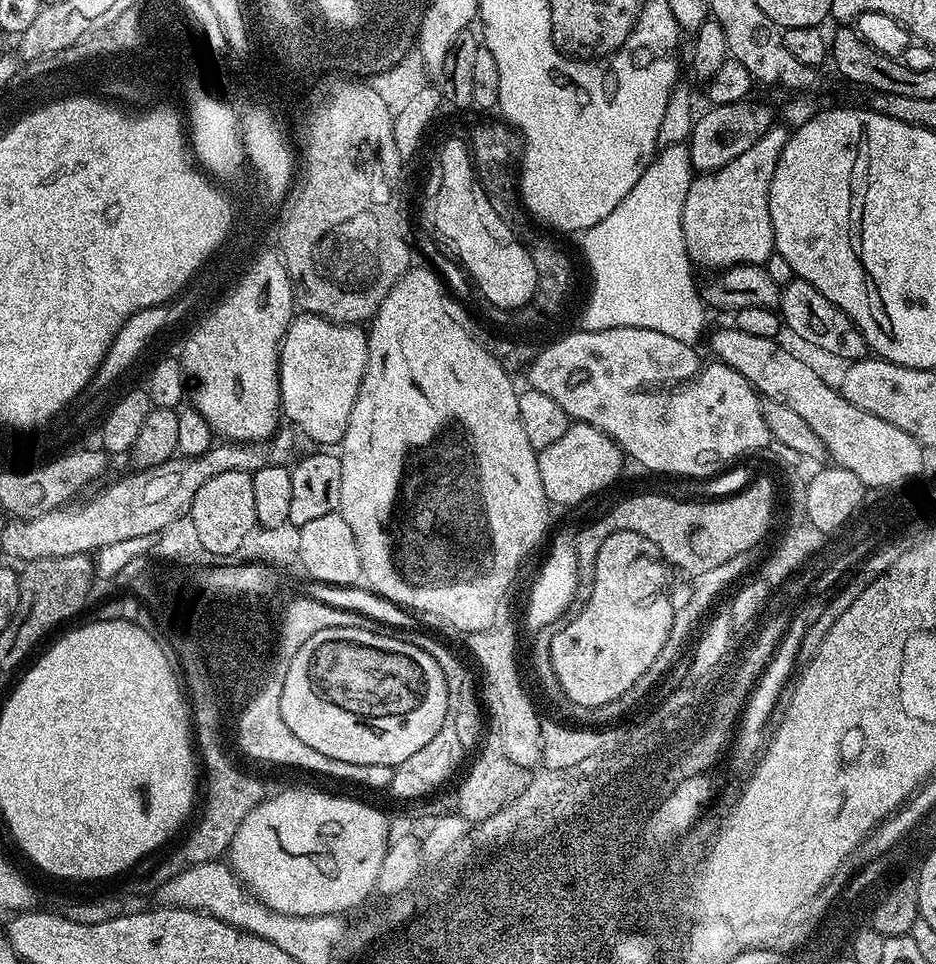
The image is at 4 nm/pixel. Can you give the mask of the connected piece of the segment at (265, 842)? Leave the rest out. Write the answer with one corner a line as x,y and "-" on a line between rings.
288,788
277,796
269,795
261,804
256,804
246,818
242,818
242,826
234,834
232,843
226,849
227,859
230,861
232,871
240,877
244,887
252,893
256,899
261,900
265,906
275,912
281,912
287,916
335,916
348,914
351,908
356,908
360,903
367,901
369,888
375,880
377,868
380,866
380,857
384,851
384,815
383,811
371,808
360,800
351,800
348,796
331,796
328,792
315,792
312,788

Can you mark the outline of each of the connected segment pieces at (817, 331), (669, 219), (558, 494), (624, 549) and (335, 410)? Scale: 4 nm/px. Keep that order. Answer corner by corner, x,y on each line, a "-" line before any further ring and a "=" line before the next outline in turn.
794,278
790,283
783,285
780,290
780,318
785,329
788,328
800,340
805,340
812,348
825,352
828,356
837,356
843,362
863,360
869,355
870,349
864,336
856,329
852,319
830,298
826,298
810,282
=
687,143
661,147
653,156
652,163
646,166
642,178
638,178
638,182
634,182
630,194
626,194
626,198
622,198
622,202
618,202
618,206
614,206
614,210
610,210
610,214
606,214
606,218
602,218
602,222
598,222
593,228
583,233
584,256
588,259
589,270
592,271
592,297
589,298
588,305
584,308
584,317
581,318
579,324
583,331
597,332
598,330
610,330
611,328
641,328
642,330
658,330
658,334
667,334
669,338
678,338
678,342
686,342
691,345
697,343
696,339
703,334
704,323
707,322
710,312
705,305
701,289
698,284
696,288
696,280
692,277
694,265
688,259
686,240
682,234
682,206
686,206
686,194
690,194
693,179
694,169
=
569,423
558,442
538,452
538,474
542,474
542,490
546,490
549,505
580,504
587,496
610,487
620,476
620,460
619,446
602,430
589,424
=
615,532
610,534
610,538
606,538
606,542
602,542
602,550
598,550
598,558
596,559
596,569
594,570
594,590
591,591
591,597
586,603
582,614
567,626
566,630
559,630
558,634
554,634
553,642
550,644
550,662
554,674
560,683
561,693
566,697
568,695
569,705
596,707
599,710
607,706
614,705
615,699
625,694
630,686
633,686
637,680
645,678
652,671
658,652
662,650
663,644
667,640
668,630
672,622
672,608
667,599
648,600
648,552
650,553
650,545
646,538
642,538
642,534
634,534
633,532
=
309,312
293,315
290,326
284,335
284,341
280,344
280,407
283,415
292,424
297,424
316,446
336,446
344,439
346,426
350,422
350,410
354,410
354,398
358,398
358,390
362,386
362,378
368,361
368,333
358,324
335,324
333,320
327,320
321,316
315,316

